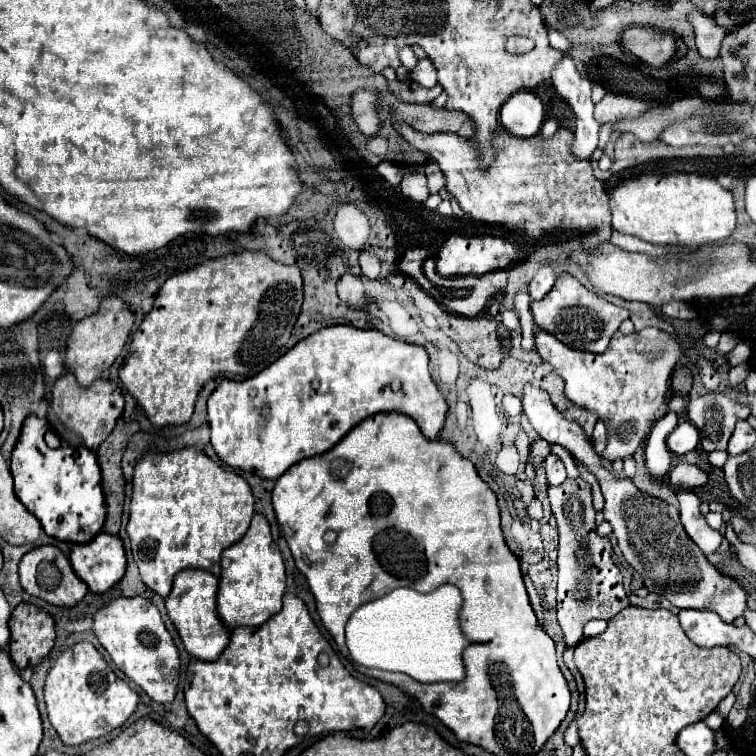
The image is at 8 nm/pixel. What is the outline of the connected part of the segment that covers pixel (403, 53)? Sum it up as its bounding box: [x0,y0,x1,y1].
[399,47,417,69]

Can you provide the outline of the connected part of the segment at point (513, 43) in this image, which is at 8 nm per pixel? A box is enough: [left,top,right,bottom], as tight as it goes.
[505,37,533,55]

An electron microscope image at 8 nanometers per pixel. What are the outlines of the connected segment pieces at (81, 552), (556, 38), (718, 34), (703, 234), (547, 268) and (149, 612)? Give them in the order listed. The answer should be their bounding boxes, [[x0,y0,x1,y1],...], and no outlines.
[[69,533,127,595],[543,19,569,51],[687,8,725,59],[611,175,735,247],[529,261,557,299],[93,597,179,705]]

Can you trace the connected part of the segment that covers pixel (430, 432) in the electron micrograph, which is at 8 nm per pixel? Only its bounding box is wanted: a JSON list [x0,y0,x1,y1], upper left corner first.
[207,325,449,479]

